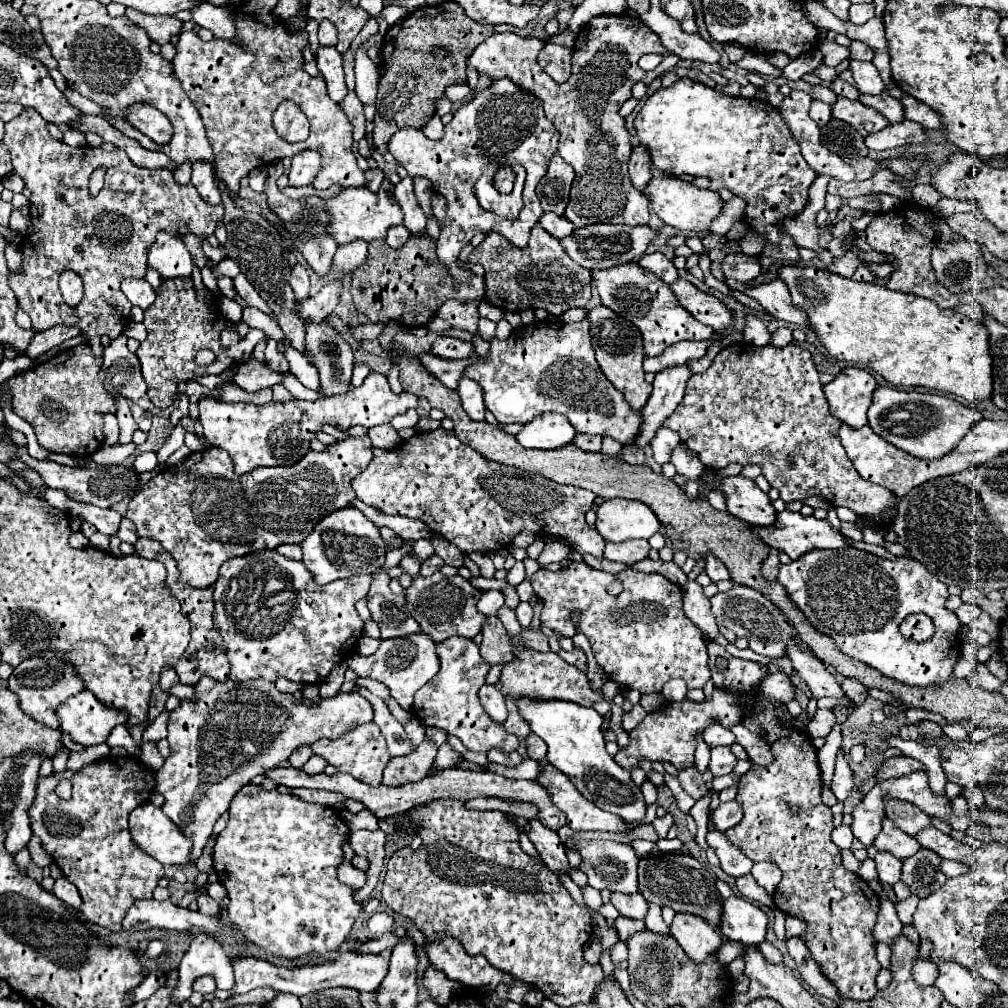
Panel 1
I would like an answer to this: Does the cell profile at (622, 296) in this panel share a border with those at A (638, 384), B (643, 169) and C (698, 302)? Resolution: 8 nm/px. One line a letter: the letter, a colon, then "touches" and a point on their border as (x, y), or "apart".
A: touches (630, 322)
B: apart
C: touches (689, 312)

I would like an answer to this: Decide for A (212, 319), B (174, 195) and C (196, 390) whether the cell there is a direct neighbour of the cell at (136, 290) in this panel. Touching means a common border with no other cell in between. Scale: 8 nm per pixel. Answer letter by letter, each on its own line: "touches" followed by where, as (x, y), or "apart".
A: touches (153, 301)
B: touches (123, 292)
C: apart

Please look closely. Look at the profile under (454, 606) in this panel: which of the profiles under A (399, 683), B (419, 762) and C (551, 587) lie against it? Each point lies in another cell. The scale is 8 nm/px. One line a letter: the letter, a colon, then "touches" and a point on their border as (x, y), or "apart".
A: touches (429, 636)
B: apart
C: apart

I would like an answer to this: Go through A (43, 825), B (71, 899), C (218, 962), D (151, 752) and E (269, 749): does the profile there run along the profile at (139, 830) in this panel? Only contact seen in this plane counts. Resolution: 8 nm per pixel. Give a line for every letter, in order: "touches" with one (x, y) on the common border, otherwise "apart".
A: touches (133, 838)
B: apart
C: apart
D: apart
E: touches (181, 831)

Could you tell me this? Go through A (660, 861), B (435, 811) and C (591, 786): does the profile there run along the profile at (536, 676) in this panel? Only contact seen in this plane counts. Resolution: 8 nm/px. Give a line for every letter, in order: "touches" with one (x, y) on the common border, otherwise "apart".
A: apart
B: apart
C: touches (543, 699)

